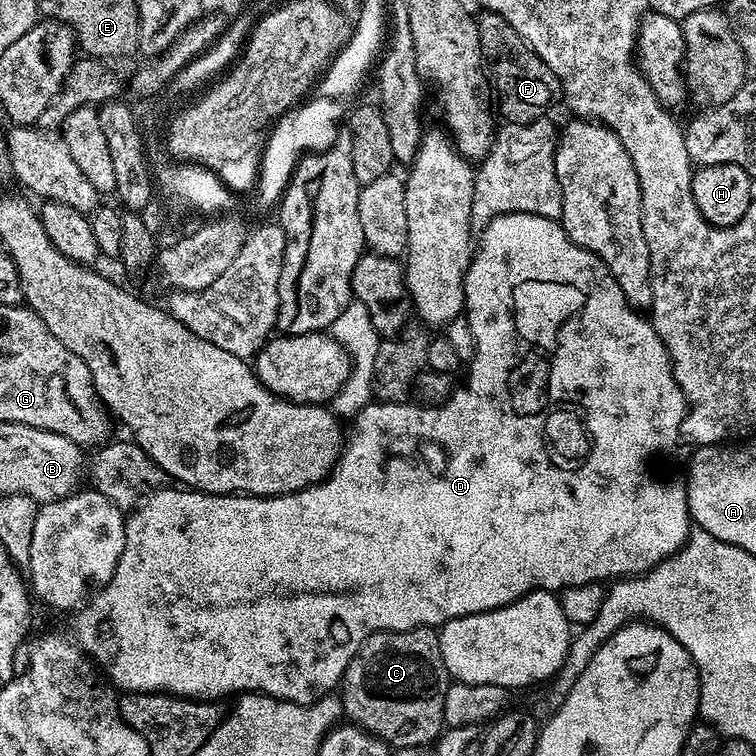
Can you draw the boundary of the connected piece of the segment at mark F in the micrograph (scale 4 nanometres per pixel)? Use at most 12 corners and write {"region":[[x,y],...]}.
{"region":[[487,10],[476,29],[500,112],[541,119],[557,99],[554,70],[506,18]]}

